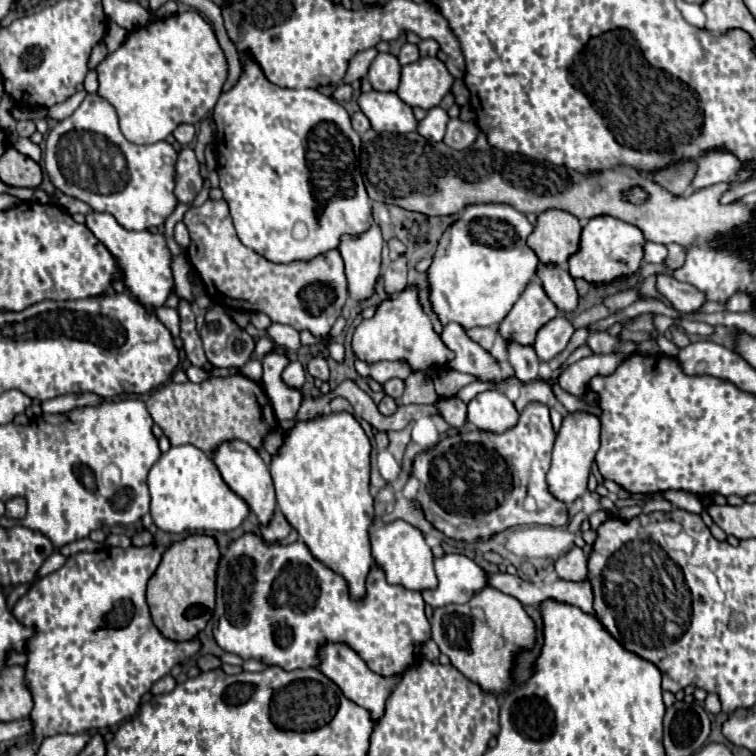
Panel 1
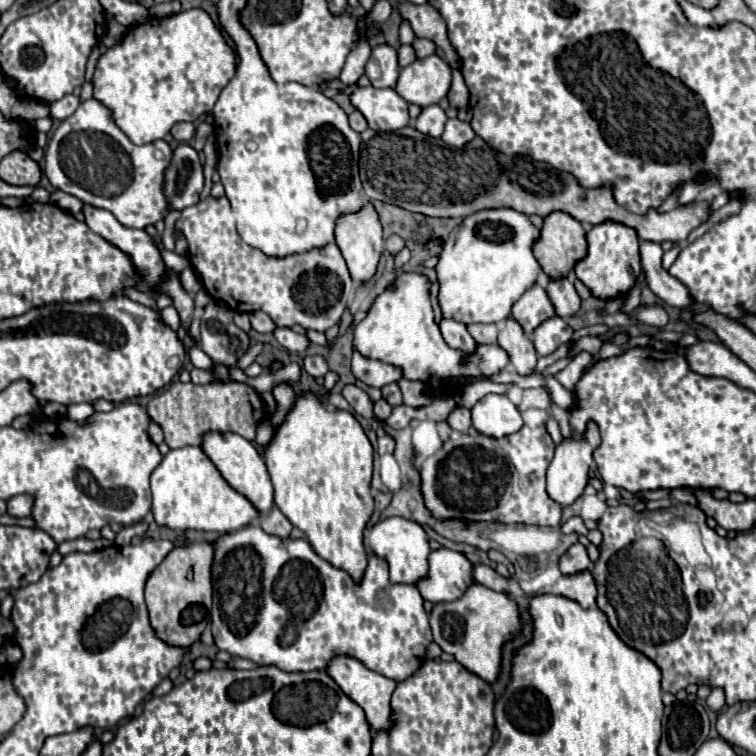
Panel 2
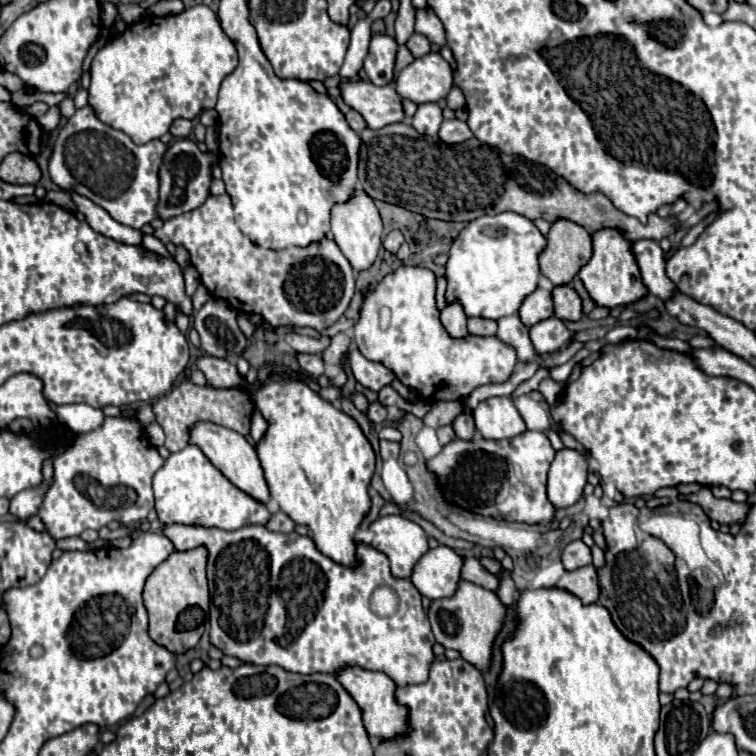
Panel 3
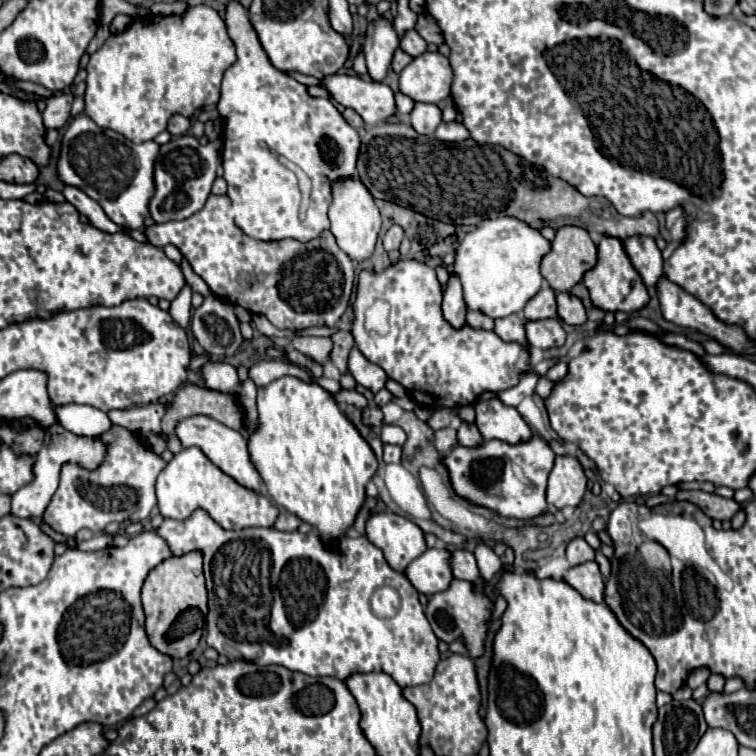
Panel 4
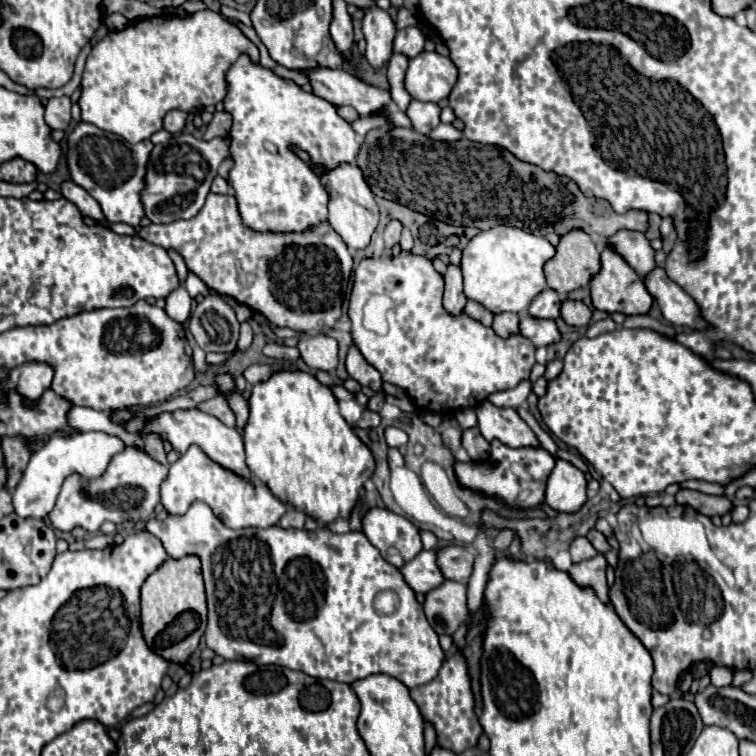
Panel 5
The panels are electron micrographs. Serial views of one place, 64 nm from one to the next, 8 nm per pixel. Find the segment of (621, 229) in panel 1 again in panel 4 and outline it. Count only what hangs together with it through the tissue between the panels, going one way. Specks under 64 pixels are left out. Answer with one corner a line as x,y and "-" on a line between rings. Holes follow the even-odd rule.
606,236
598,244
598,264
590,272
586,272
584,286
590,290
592,304
596,308
604,310
604,312
618,312
618,310
622,310
626,314
634,314
634,312
642,310
650,302
648,288
640,280
640,274
632,266
630,258
626,256
626,252
622,248
622,242
618,238
610,238
610,236

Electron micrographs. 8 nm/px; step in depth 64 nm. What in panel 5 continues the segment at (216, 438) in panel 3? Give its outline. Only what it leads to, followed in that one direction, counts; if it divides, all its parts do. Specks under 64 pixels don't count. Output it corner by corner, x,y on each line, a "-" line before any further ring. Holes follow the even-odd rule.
190,408
190,410
174,410
174,412
162,412
158,416
152,416
148,418
144,424
142,424
142,430
138,432
140,436
148,436
148,434
158,434
164,442
170,442
172,448
178,452
178,454
184,454
192,444
200,446
214,462
218,462
220,466
248,478
250,472
246,468
246,462
244,462
244,442
242,442
242,436
236,428
228,428
226,424
222,424
220,420
216,420
214,416
206,414
206,412
200,412
198,408

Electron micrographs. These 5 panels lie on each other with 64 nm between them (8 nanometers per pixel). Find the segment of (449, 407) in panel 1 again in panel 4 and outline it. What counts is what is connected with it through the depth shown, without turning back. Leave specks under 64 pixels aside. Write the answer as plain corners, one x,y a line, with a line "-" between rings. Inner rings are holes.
462,422
462,426
458,428
458,444
466,446
466,448
474,448
474,446
480,446
482,442
484,442
484,438
480,436
476,424

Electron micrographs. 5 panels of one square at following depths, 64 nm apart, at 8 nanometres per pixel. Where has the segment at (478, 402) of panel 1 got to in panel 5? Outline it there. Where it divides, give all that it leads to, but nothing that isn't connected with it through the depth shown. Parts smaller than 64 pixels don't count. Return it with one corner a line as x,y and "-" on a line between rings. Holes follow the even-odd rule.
488,400
476,408
478,430
492,442
500,440
510,448
538,448
540,442
530,426
516,414
514,408
496,408

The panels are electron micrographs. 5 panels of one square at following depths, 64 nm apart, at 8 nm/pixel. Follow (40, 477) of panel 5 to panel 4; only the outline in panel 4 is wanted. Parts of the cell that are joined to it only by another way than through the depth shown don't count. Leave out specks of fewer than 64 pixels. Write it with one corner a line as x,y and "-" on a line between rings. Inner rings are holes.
54,424
50,430
46,430
44,444
40,452
34,456
32,464
32,482
24,484
18,492
12,494
12,514
18,518
32,518
40,520
44,516
44,508
48,508
48,500
52,500
58,484
60,484
60,468
68,462
80,464
82,468
98,468
104,462
104,452
108,452
108,444
104,444
98,436
76,436
68,430
64,430
60,424

